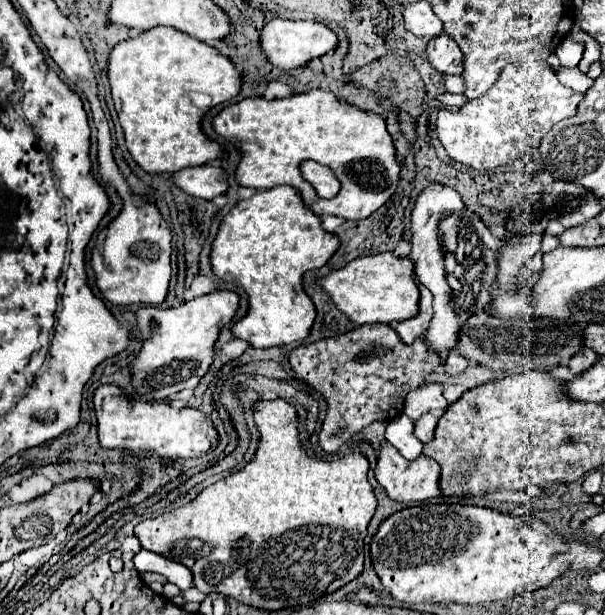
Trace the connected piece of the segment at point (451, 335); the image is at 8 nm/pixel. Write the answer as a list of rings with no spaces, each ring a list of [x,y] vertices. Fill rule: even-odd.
[[[428,183],[416,199],[410,215],[412,251],[408,259],[414,263],[414,273],[422,285],[434,295],[434,317],[430,321],[430,349],[440,353],[452,349],[458,339],[458,329],[466,317],[484,311],[490,301],[490,285],[498,275],[498,251],[508,243],[496,239],[478,215],[466,215],[462,195],[448,185]],[[450,257],[450,273],[446,259]]]

